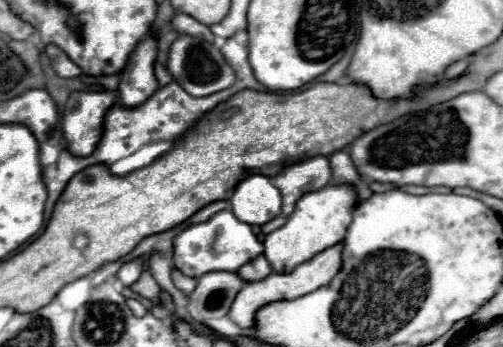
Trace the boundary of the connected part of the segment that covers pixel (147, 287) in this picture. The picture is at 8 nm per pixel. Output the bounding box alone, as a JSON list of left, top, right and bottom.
[132,271,160,303]

